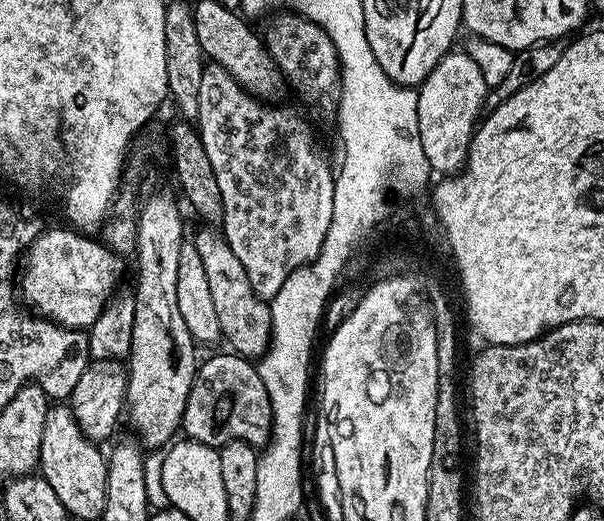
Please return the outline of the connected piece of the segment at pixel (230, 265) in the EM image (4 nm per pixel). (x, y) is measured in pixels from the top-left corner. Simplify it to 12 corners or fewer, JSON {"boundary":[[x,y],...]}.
{"boundary":[[213,226],[192,237],[224,343],[269,350],[273,319]]}

